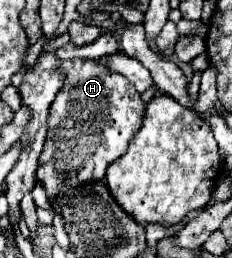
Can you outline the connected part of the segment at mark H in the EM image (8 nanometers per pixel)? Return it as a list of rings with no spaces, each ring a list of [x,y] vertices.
[[[70,59],[62,61],[64,85],[56,95],[48,115],[48,137],[36,169],[36,183],[46,191],[48,203],[60,215],[56,197],[92,181],[102,181],[110,163],[120,159],[130,139],[142,125],[146,105],[136,87],[120,73],[112,73],[104,63]]]

